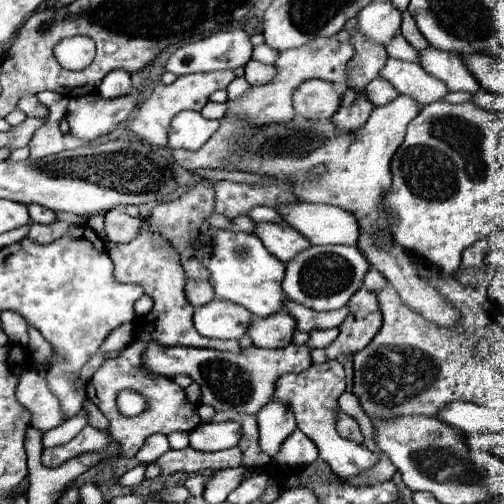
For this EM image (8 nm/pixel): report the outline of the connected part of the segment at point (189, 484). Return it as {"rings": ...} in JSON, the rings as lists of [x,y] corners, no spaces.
{"rings":[[[196,473],[196,475],[192,475],[192,477],[186,479],[184,487],[190,491],[190,495],[202,495],[202,491],[204,491],[204,483],[206,483],[206,477],[200,475],[200,473]]]}

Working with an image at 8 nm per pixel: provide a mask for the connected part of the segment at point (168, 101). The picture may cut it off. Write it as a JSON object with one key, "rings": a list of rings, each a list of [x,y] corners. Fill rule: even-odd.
{"rings":[[[214,71],[214,73],[192,73],[178,77],[172,85],[158,83],[154,91],[144,99],[144,103],[134,111],[134,115],[126,121],[126,129],[132,133],[134,139],[140,139],[148,143],[150,147],[164,149],[168,147],[168,127],[174,115],[178,115],[184,109],[202,111],[202,107],[208,103],[210,95],[218,89],[226,89],[228,83],[234,79],[232,71]]]}

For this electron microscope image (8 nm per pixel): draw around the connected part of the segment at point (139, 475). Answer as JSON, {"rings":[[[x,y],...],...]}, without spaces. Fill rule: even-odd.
{"rings":[[[136,465],[134,469],[126,471],[122,477],[120,477],[120,485],[122,487],[134,487],[138,483],[142,483],[146,479],[146,467],[144,465]]]}

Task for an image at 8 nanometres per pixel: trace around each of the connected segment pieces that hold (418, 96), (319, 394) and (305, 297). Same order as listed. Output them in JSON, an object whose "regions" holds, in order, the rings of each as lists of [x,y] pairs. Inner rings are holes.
{"regions":[[[[388,57],[386,65],[380,69],[378,75],[392,83],[398,93],[414,97],[420,105],[440,101],[448,93],[446,85],[440,79],[428,75],[418,63]]],[[[326,361],[326,363],[314,363],[310,369],[302,373],[282,375],[280,381],[276,383],[274,397],[292,407],[298,429],[304,431],[304,435],[308,435],[316,443],[320,451],[320,459],[324,459],[338,477],[354,479],[354,477],[360,477],[370,467],[374,467],[380,461],[380,453],[372,453],[364,445],[358,445],[340,437],[340,433],[336,431],[336,421],[340,415],[338,397],[344,391],[346,391],[344,367],[338,361]]],[[[310,245],[308,249],[300,251],[296,259],[286,263],[286,277],[282,281],[282,289],[288,299],[314,309],[314,311],[332,311],[348,305],[350,297],[362,287],[364,275],[368,273],[370,265],[360,253],[358,247],[348,245]]]]}

